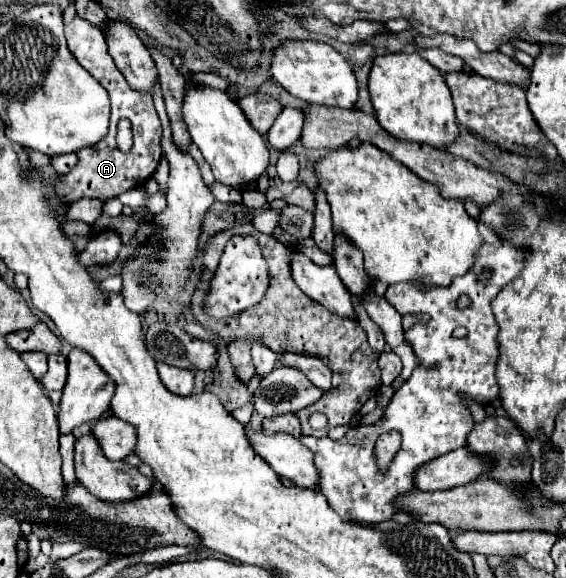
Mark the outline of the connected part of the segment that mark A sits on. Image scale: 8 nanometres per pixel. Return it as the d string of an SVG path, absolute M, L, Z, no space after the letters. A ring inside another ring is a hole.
M76 17L72 23L68 23L64 27L64 31L66 31L66 41L68 41L72 55L110 93L112 119L110 119L108 135L100 143L96 143L96 147L88 147L84 151L78 151L78 165L68 175L60 177L58 191L66 203L74 203L74 201L84 199L84 197L108 201L108 199L114 199L128 189L140 187L148 177L152 177L152 173L162 157L162 153L160 153L160 137L162 137L160 119L158 119L158 113L154 109L152 99L148 99L148 95L140 95L140 91L132 91L132 87L128 87L124 75L120 75L118 67L114 65L114 59L110 57L110 53L106 49L106 39L104 39L104 33L100 29L92 27L84 19ZM122 117L130 119L130 123L132 123L134 145L128 153L122 153L116 145L116 127L118 127L118 121Z

